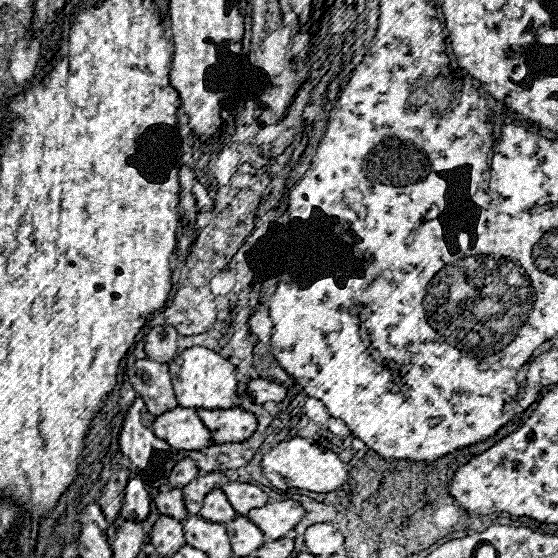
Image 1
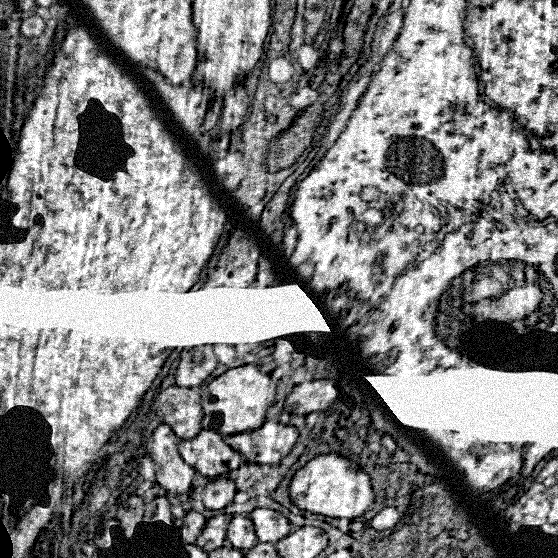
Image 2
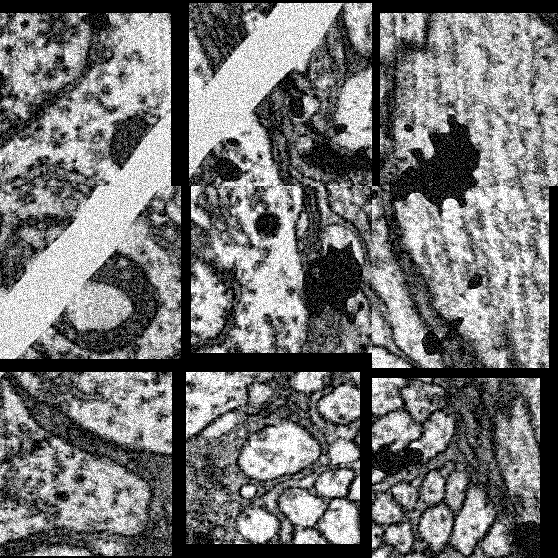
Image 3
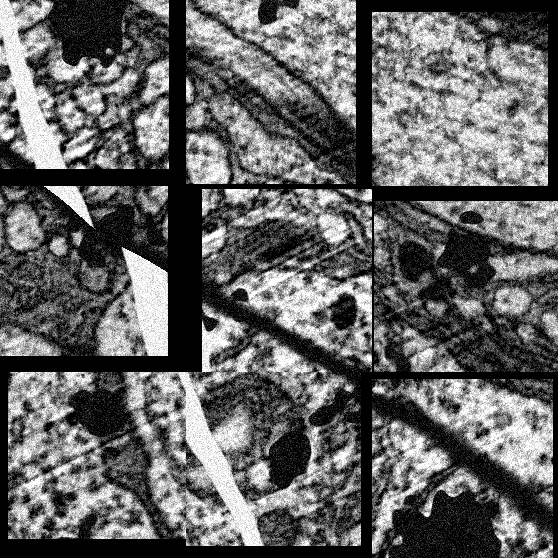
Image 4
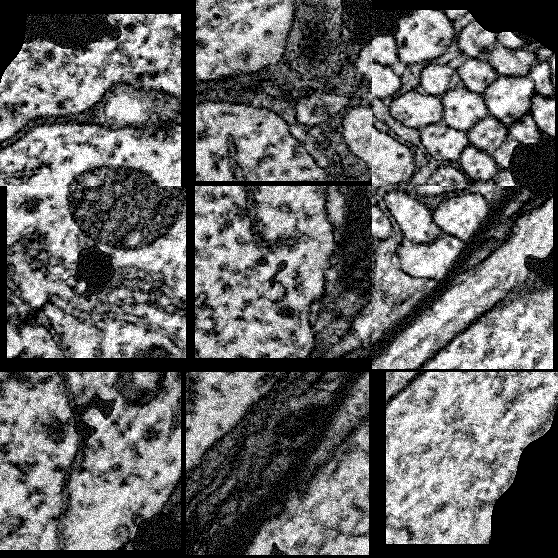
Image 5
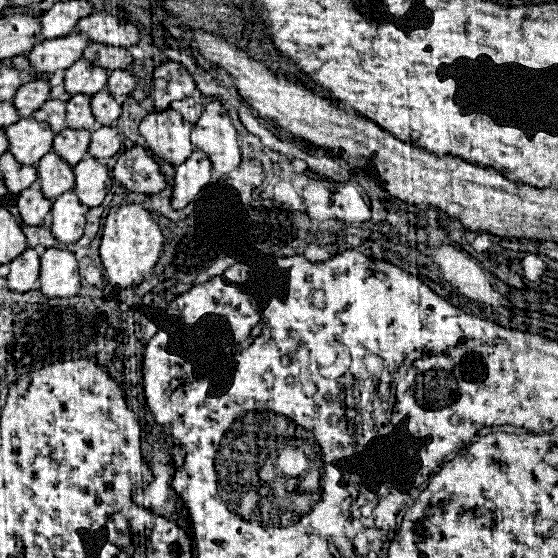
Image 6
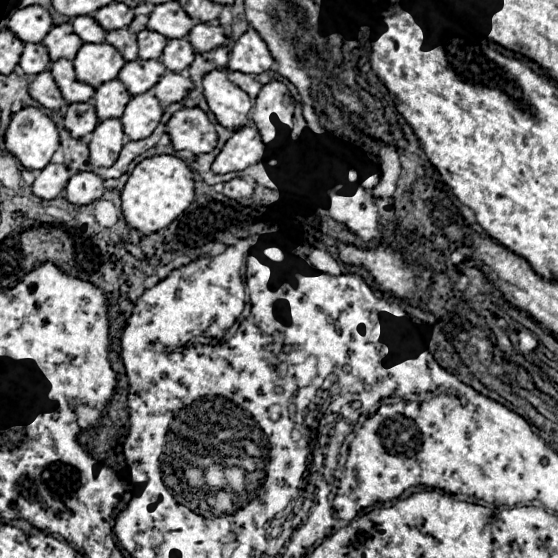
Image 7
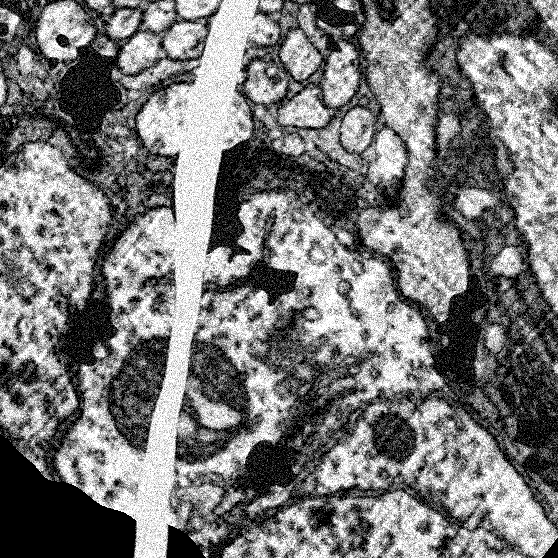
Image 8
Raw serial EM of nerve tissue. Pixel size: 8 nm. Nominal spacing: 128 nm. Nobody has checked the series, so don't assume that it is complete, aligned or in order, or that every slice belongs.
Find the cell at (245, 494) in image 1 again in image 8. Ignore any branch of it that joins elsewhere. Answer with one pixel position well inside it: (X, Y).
(183, 41)

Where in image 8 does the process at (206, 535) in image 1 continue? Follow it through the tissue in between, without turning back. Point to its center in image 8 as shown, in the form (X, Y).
(198, 0)

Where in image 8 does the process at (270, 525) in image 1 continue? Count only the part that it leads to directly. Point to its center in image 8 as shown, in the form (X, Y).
(142, 50)

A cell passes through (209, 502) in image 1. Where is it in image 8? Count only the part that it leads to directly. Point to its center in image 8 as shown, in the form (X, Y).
(258, 28)

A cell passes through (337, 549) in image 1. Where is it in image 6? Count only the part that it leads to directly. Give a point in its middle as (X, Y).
(59, 277)

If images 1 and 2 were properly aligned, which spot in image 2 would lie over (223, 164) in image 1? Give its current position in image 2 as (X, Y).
(239, 173)

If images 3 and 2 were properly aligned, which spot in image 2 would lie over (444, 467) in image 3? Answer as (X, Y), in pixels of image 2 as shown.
(140, 483)

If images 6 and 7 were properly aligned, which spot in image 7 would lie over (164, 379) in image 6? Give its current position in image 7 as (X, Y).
(138, 337)

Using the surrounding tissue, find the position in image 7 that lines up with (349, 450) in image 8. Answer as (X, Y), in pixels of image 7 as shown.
(369, 465)

